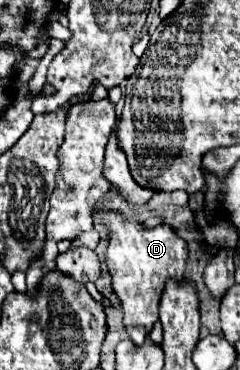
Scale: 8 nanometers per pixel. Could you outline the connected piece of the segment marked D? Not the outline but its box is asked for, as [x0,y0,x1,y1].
[93,211,189,345]

